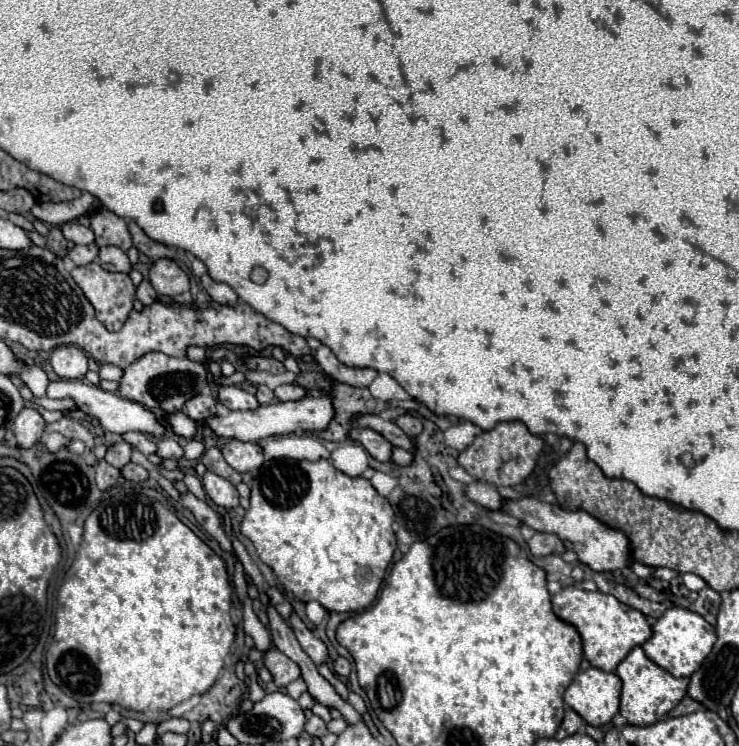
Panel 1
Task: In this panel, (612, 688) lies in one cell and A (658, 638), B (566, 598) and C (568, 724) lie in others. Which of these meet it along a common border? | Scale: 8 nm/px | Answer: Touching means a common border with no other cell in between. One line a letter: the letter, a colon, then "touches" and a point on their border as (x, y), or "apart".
A: apart
B: touches (601, 669)
C: touches (576, 712)

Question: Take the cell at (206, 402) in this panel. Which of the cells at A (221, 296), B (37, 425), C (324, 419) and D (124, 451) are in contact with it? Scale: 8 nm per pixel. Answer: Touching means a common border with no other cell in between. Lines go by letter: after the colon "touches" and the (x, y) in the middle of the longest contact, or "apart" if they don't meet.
A: apart
B: apart
C: touches (210, 417)
D: apart

